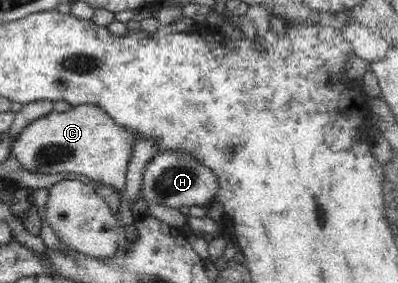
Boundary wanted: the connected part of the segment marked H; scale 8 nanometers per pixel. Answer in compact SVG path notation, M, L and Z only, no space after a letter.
M175 152L157 154L145 166L141 181L141 195L153 203L165 207L207 206L217 193L217 176L203 168L191 154L177 156Z

